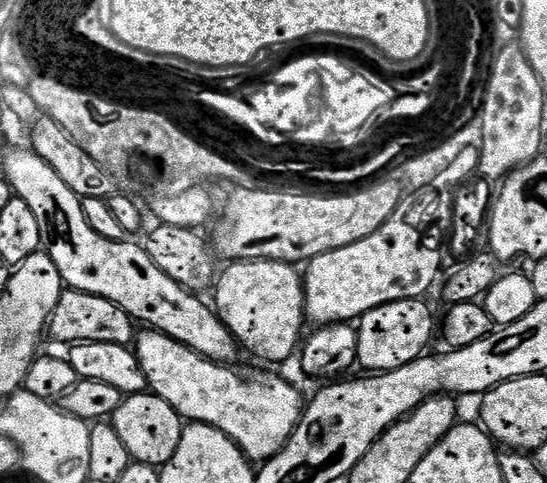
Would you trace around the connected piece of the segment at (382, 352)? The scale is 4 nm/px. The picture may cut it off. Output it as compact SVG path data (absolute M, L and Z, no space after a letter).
M426 299L398 300L392 304L386 304L380 308L374 308L360 316L357 321L357 364L364 373L378 374L381 372L392 372L397 370L397 366L405 366L413 362L417 357L424 355L428 351L427 343L431 340L431 335L437 332L437 318L431 313L431 308L427 305Z

